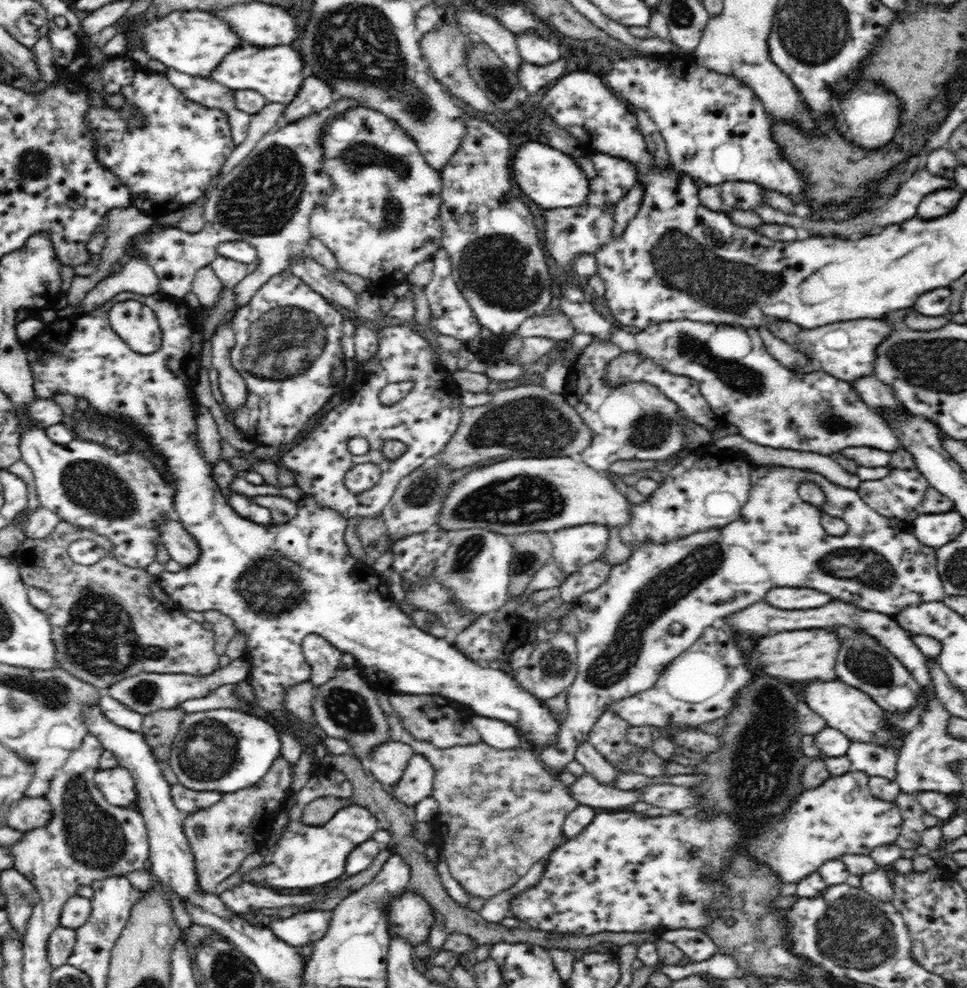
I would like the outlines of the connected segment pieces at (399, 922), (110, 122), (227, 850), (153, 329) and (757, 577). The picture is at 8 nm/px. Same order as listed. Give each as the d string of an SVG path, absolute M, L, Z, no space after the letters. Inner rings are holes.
M406 888L406 893L394 899L389 907L389 935L408 940L413 948L426 944L432 928L437 924L433 910L424 898Z
M112 57L108 60L107 65L108 68L102 70L102 72L108 72L106 76L110 78L108 82L102 82L105 92L108 95L121 93L126 103L130 103L136 111L140 111L146 117L146 126L144 128L127 126L127 120L121 116L119 110L108 107L102 95L88 89L85 82L82 90L86 91L90 99L88 121L94 133L94 141L96 141L96 159L118 176L124 185L128 186L132 195L131 204L140 207L154 220L194 203L204 195L210 186L212 176L219 173L224 161L236 148L231 136L228 115L220 109L208 108L188 100L184 94L170 84L165 74L148 74L145 66L136 64L133 60L125 57Z
M280 755L255 785L233 793L223 793L216 804L184 814L182 825L194 853L200 891L214 893L220 882L232 876L250 854L266 844L271 823L292 790L292 781L292 765ZM198 828L201 828L201 835L196 833Z
M138 300L116 302L108 312L108 321L134 352L151 354L161 346L158 318L150 307Z
M757 466L752 470L752 489L749 495L748 502L741 508L740 516L729 522L726 526L719 529L708 529L705 531L695 532L694 534L686 535L682 538L672 539L665 543L654 543L654 541L644 541L636 548L631 548L632 556L628 558L624 564L615 565L610 569L608 578L594 590L585 592L582 596L576 597L573 604L573 612L578 617L578 623L580 623L580 632L575 634L577 644L577 675L574 682L567 688L568 700L567 708L568 713L565 720L561 723L560 730L558 730L558 736L556 736L556 744L546 744L546 746L540 746L540 753L537 755L539 760L544 762L544 766L548 768L550 772L556 775L562 774L561 769L564 768L571 760L574 760L574 754L576 754L576 748L578 744L582 742L588 742L588 732L592 730L594 722L598 720L598 717L606 710L608 706L629 698L630 696L640 694L645 690L651 689L660 673L671 664L671 662L685 650L688 650L703 633L703 630L712 624L719 624L719 622L726 615L733 612L742 610L744 607L750 606L752 603L758 601L764 601L768 590L774 587L800 587L810 588L826 594L829 594L834 600L842 601L848 604L852 604L860 609L866 611L874 611L888 616L895 616L898 612L902 612L904 608L908 606L919 605L923 602L940 602L947 595L943 589L942 579L940 578L938 569L936 567L936 550L929 548L925 544L922 544L913 533L912 523L903 521L896 518L888 518L878 514L875 510L872 510L864 501L857 490L851 490L848 488L842 488L842 486L836 486L832 482L828 482L824 476L820 474L814 474L814 472L808 472L808 470L794 470L794 468L788 468L784 466L776 466L776 468L768 468L768 466ZM804 480L812 480L816 484L822 486L822 491L826 496L826 501L820 506L812 506L808 502L804 502L802 498L798 496L796 488L800 482ZM823 512L830 514L836 518L843 518L848 525L848 530L841 536L833 536L822 527L820 523L820 516Z

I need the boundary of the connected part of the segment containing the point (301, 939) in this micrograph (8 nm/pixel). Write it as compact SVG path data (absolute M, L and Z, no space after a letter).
M305 911L289 918L273 918L269 930L280 941L296 948L313 946L320 938L324 938L333 912L330 911Z

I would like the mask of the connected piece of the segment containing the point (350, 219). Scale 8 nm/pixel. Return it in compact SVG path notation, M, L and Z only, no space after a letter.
M354 107L340 113L335 119L328 121L323 126L319 145L323 150L323 169L332 181L333 189L325 198L324 205L316 205L310 218L311 236L321 240L333 253L337 260L337 266L350 273L357 274L366 280L366 285L371 293L380 293L387 284L397 284L404 282L411 270L418 266L420 262L431 260L439 248L443 248L442 240L444 236L444 225L441 220L442 208L442 179L441 174L432 169L428 161L424 159L421 150L412 137L400 126L397 121L388 118L385 114L368 107Z

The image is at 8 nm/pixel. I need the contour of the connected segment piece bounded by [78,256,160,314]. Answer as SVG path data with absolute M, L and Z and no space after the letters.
M132 256L118 272L108 275L90 290L80 302L78 313L84 314L94 310L121 292L154 295L158 293L158 286L160 279L148 261L142 257Z

